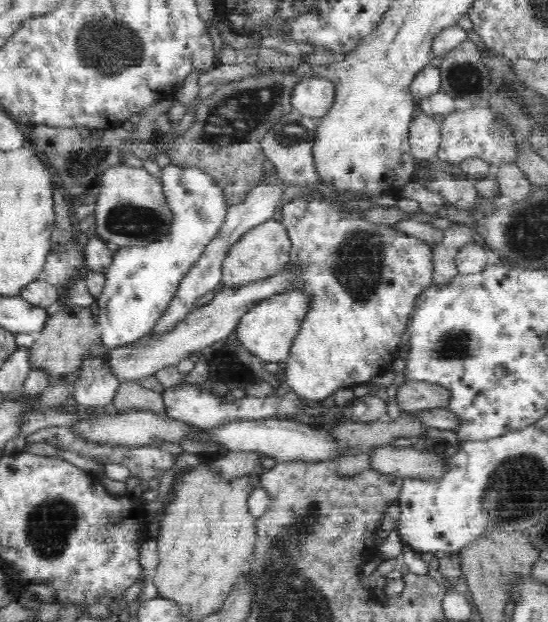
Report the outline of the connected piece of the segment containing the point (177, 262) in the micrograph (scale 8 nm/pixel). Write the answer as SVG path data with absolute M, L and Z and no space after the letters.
M170 163L162 169L161 179L168 203L175 216L169 233L153 243L148 243L145 247L120 247L114 253L113 261L105 273L106 282L103 291L97 298L99 306L97 324L102 331L100 342L109 349L133 344L153 331L155 323L163 317L163 312L169 309L170 301L185 273L199 259L206 245L223 225L229 207L222 189L202 169L191 166L179 167Z

